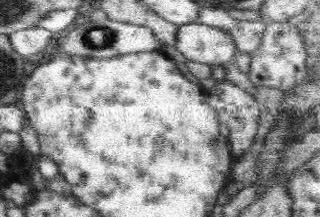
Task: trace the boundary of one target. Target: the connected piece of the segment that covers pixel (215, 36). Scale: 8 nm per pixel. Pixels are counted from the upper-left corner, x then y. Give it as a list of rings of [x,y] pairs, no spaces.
[[[198,21],[179,26],[176,49],[187,59],[222,67],[235,58],[236,44],[230,34]]]

